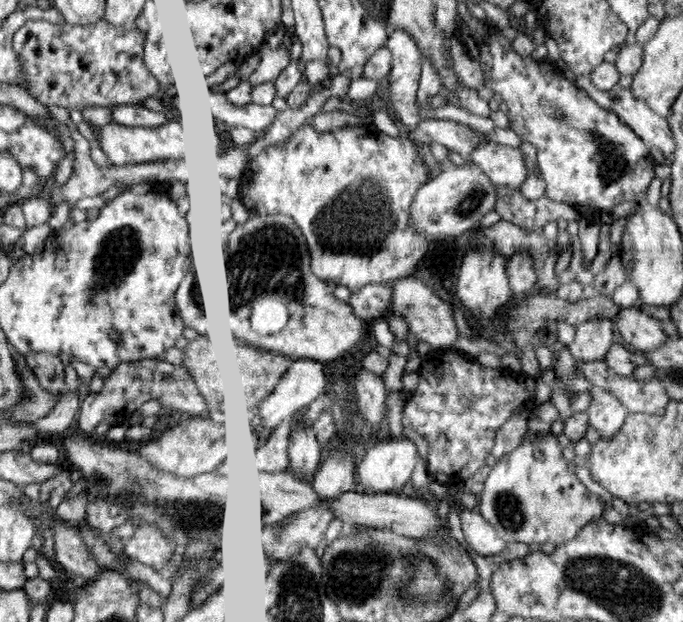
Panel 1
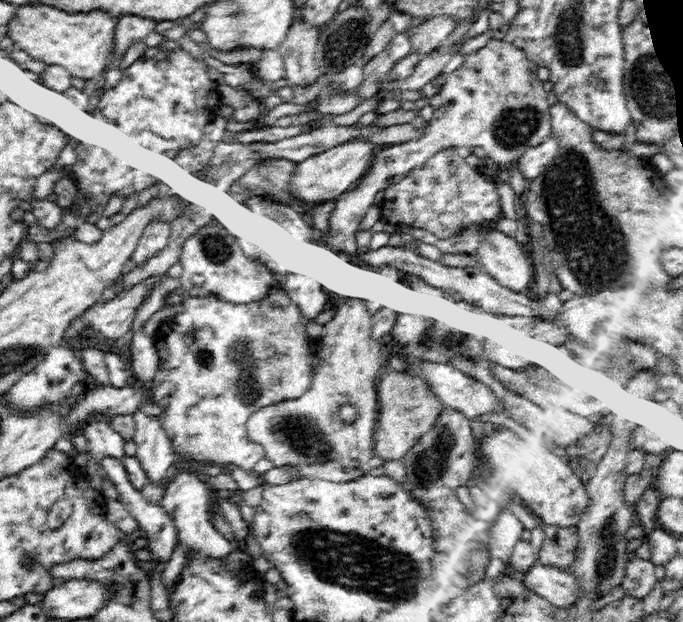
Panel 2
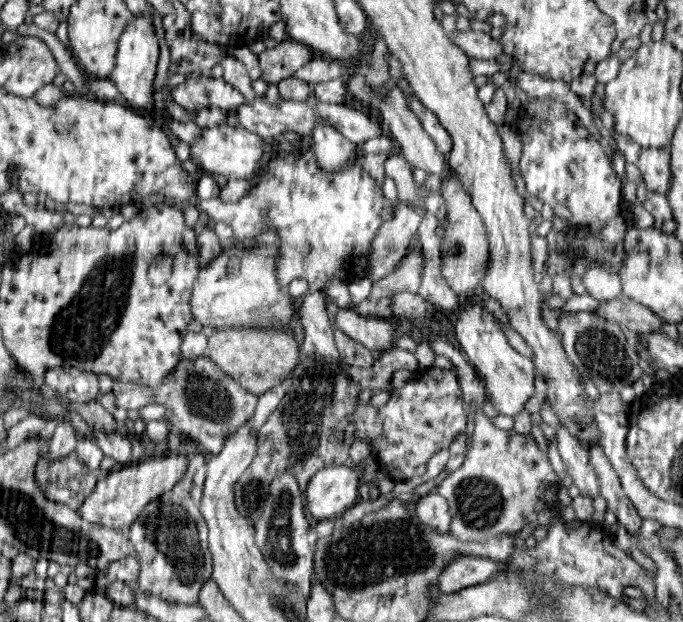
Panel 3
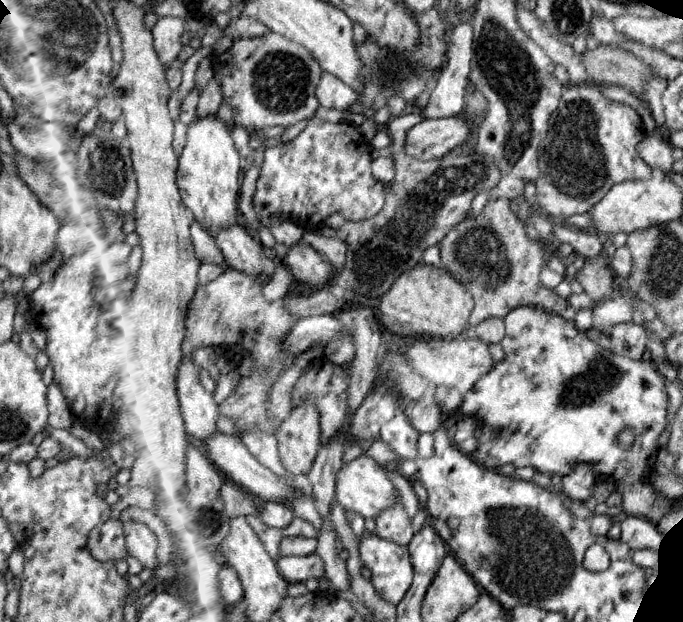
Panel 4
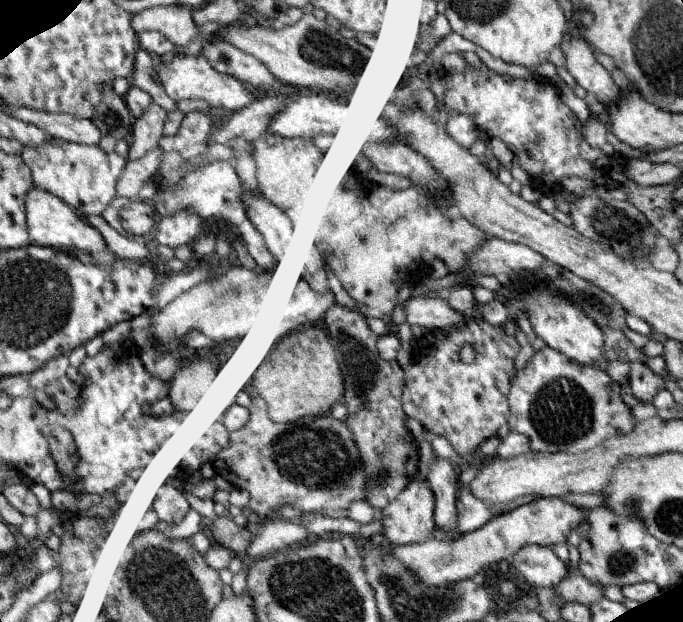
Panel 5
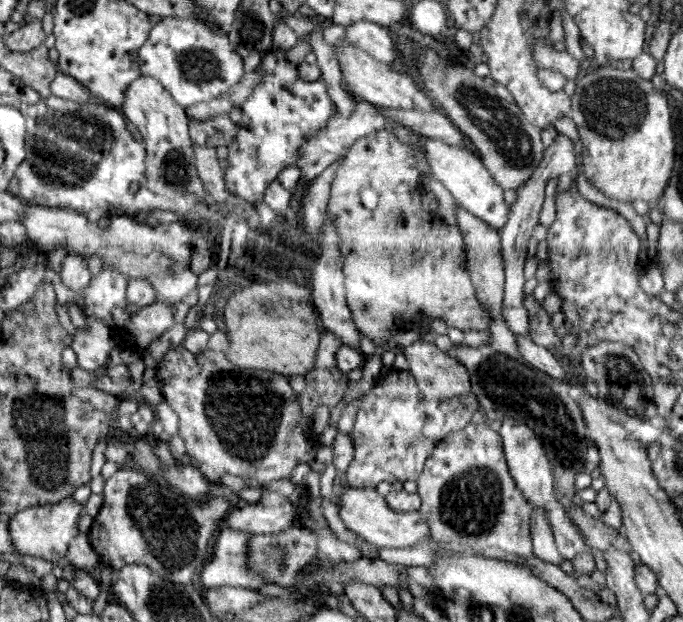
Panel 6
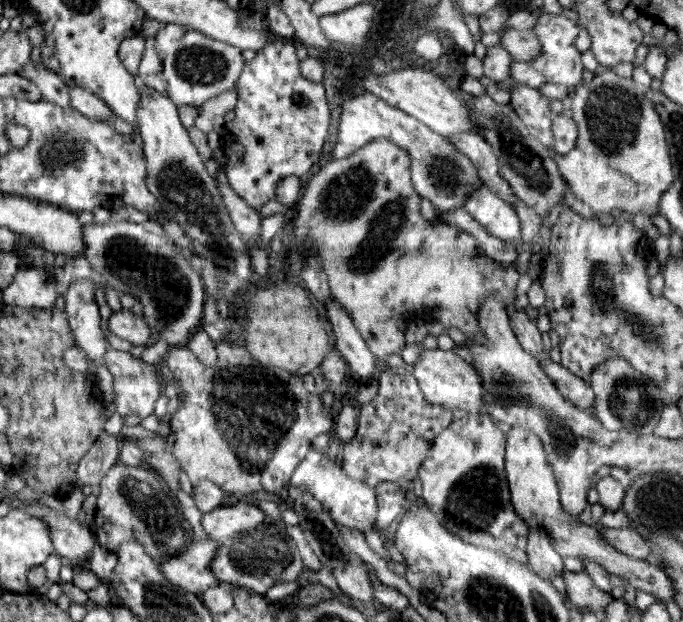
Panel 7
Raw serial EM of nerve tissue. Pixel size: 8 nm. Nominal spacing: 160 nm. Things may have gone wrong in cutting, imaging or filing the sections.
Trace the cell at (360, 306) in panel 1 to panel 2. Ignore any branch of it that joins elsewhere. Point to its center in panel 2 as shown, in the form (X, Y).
(305, 286)

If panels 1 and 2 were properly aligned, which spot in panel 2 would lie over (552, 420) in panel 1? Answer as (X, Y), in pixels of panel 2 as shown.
(424, 94)

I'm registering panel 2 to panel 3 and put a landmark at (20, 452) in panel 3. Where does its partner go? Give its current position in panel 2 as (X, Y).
(530, 615)

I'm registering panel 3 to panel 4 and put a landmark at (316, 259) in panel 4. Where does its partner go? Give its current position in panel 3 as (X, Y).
(379, 346)

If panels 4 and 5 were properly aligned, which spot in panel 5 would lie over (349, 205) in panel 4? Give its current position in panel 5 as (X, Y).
(425, 386)

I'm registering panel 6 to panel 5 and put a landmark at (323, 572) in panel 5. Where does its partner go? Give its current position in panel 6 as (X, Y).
(185, 515)

